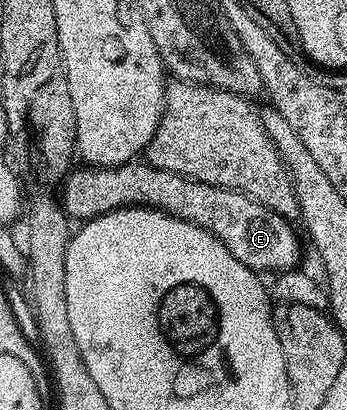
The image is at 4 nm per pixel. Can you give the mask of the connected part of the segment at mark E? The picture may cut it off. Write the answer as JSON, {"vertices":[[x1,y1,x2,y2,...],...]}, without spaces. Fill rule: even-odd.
{"vertices":[[144,160,123,162,111,168,83,169,73,169,62,183,62,209,69,219,91,220,98,214,125,206,147,206,209,230,215,238,222,240,222,244,226,244,228,251,239,262,254,271,281,272,301,265,300,238,295,228,288,223,291,221,240,190,227,190,225,186,206,184,197,178,166,172,157,166,148,165]]}

